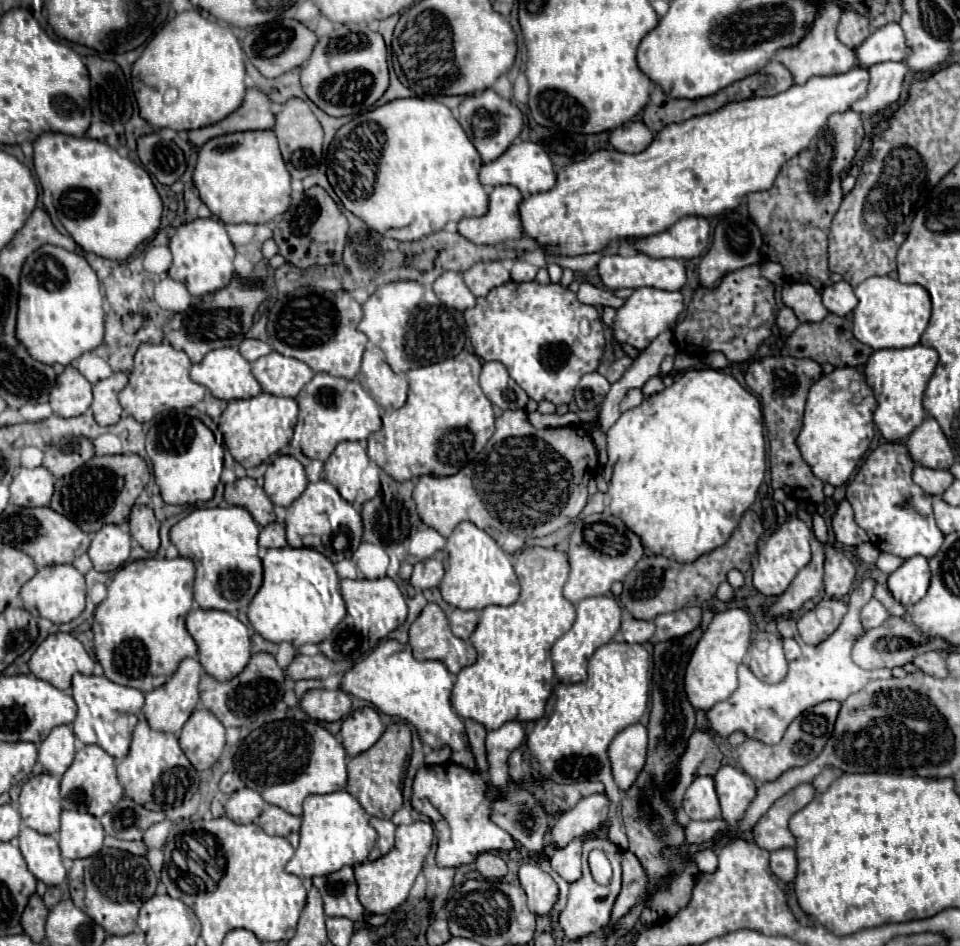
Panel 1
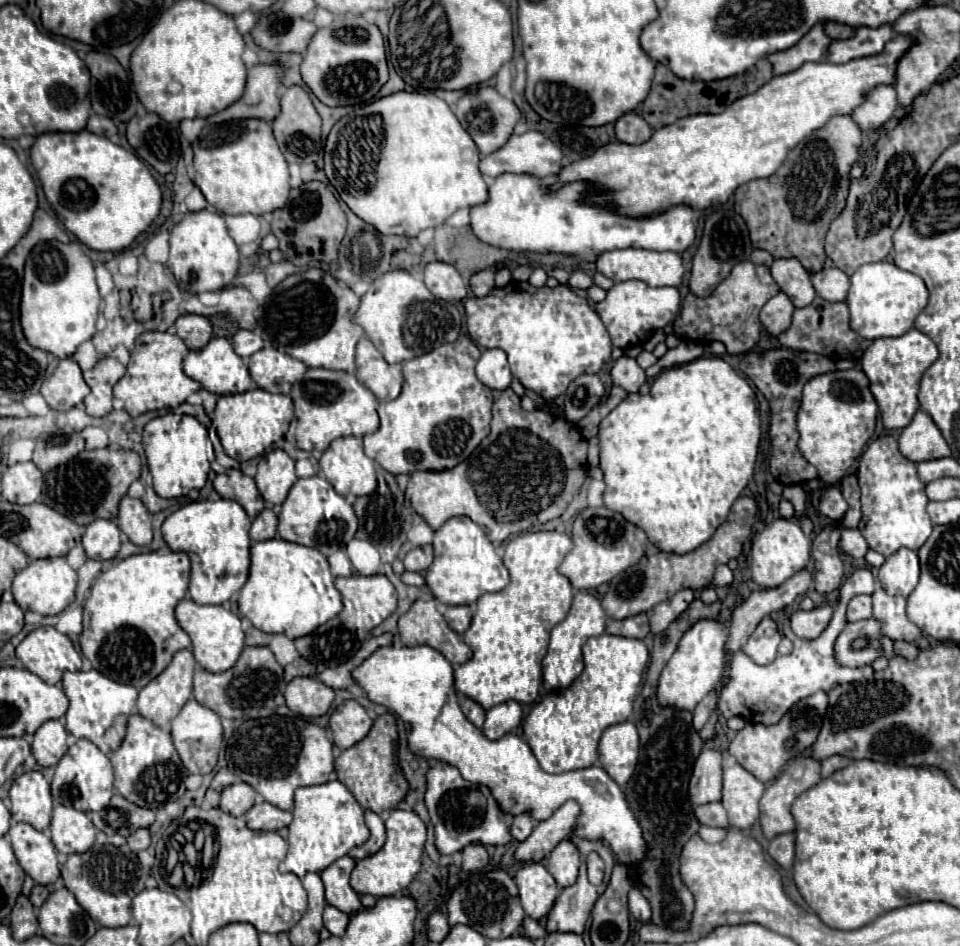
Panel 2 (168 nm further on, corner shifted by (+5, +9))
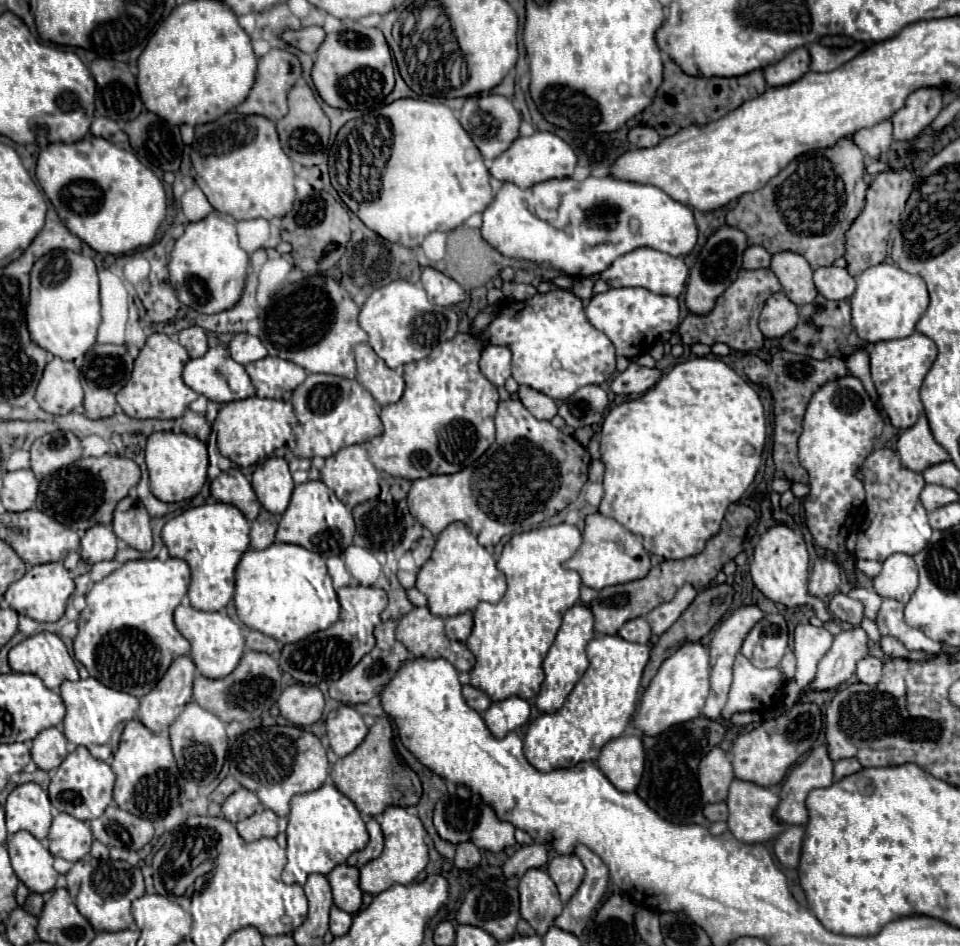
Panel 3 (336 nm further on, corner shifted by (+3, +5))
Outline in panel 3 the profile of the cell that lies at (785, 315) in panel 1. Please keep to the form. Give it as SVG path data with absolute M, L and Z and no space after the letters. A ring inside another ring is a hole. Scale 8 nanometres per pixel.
M775 293L775 297L767 299L761 311L759 329L767 339L781 339L785 333L795 329L797 321L797 305L793 305L783 293Z

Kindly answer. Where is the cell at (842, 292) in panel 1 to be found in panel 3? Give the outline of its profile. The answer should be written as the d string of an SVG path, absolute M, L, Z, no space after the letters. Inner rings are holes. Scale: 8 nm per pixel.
M833 265L819 267L813 273L813 281L815 281L815 289L819 291L819 295L831 301L849 299L855 293L855 279L847 273L847 269L839 269Z

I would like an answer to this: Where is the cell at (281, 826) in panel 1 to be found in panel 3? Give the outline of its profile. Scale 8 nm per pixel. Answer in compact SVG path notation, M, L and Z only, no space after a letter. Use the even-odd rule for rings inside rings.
M261 809L239 821L237 829L245 841L257 841L261 837L277 837L277 833L287 829L287 819L275 815L271 809Z

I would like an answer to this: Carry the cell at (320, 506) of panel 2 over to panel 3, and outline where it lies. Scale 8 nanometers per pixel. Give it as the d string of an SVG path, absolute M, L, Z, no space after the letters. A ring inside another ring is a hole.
M307 481L295 485L289 507L281 515L277 541L295 543L309 551L319 553L323 559L333 555L343 555L343 551L353 543L355 535L355 521L351 511L335 497L335 493L323 481Z

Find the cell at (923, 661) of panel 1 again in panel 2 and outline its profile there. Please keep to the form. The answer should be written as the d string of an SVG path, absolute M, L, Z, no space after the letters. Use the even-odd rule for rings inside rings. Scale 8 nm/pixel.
M895 641L893 643L893 649L895 649L895 653L897 655L901 655L901 657L907 657L907 659L915 659L917 657L917 647L913 647L911 643L907 643L907 641Z

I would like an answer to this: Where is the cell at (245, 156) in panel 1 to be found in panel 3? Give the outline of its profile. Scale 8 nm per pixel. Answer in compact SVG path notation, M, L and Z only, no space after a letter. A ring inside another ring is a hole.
M231 111L217 121L195 127L195 131L195 141L191 145L191 161L197 171L195 183L205 193L215 211L219 211L221 215L231 215L235 221L257 217L271 221L275 217L285 217L291 211L291 205L295 201L293 165L291 159L283 153L275 125L271 121L259 115L239 115Z

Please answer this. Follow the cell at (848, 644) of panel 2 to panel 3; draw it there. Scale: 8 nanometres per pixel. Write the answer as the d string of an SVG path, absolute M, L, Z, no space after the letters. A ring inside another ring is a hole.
M859 625L853 629L841 631L833 639L831 649L819 661L817 677L813 679L811 687L817 691L827 691L849 681L855 675L857 661L869 655L867 643L869 643L869 637L865 629Z

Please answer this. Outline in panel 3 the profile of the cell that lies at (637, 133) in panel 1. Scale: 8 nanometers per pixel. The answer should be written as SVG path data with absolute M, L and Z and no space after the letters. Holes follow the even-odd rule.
M637 125L637 127L631 127L629 129L629 135L627 135L629 143L633 147L655 147L659 143L659 133L651 127L645 127L645 125Z

